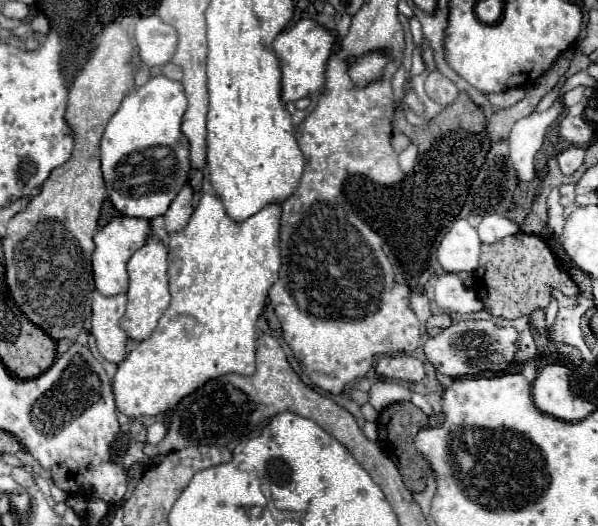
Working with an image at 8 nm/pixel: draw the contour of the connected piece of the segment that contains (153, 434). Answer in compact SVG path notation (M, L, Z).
M153 423L153 425L149 425L149 427L147 427L147 443L157 445L157 443L165 437L165 433L167 433L167 429L165 429L163 423Z

